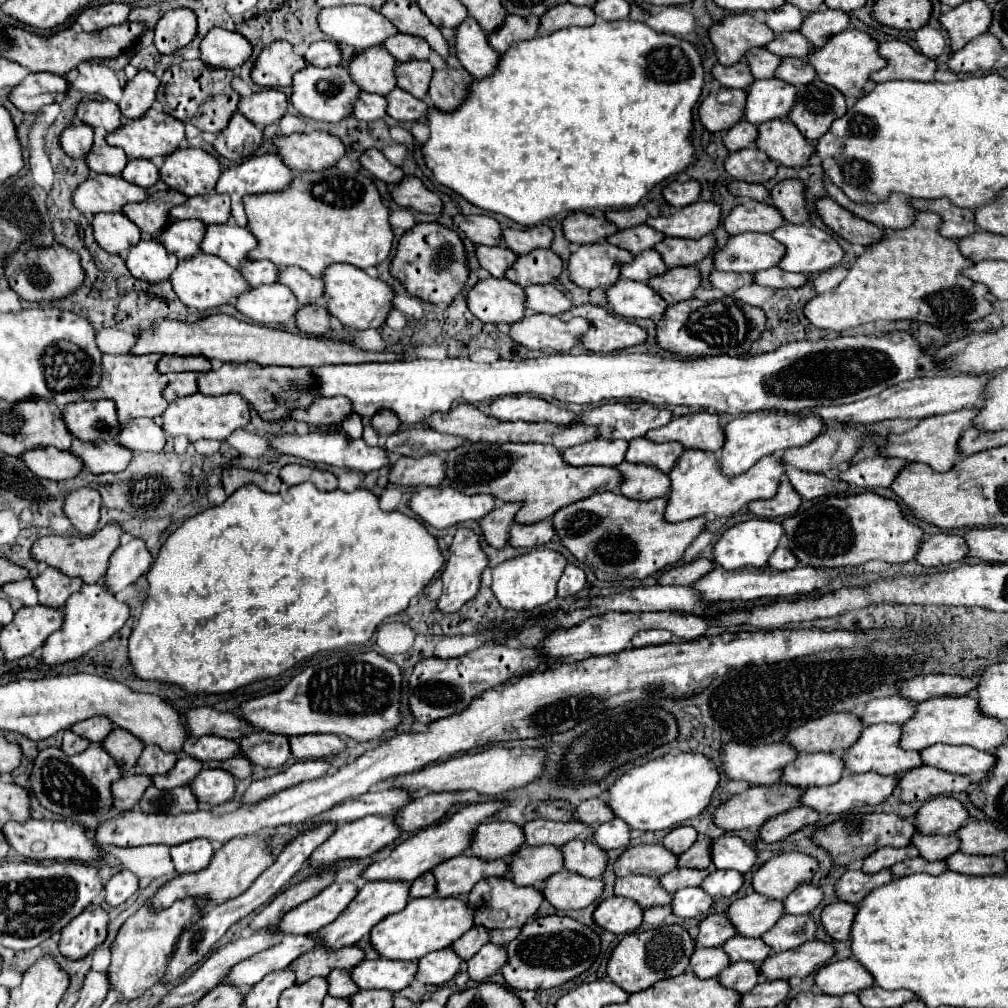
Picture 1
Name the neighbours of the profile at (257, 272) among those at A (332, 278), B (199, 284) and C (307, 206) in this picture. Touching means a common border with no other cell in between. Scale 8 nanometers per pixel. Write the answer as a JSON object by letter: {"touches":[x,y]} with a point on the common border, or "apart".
{"A":"apart","B":{"touches":[243,277]},"C":{"touches":[264,259]}}

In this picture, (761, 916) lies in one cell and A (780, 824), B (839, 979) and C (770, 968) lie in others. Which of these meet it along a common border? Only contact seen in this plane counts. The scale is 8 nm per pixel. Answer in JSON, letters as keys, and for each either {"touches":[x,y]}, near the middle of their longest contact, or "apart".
{"A":"apart","B":"apart","C":"apart"}

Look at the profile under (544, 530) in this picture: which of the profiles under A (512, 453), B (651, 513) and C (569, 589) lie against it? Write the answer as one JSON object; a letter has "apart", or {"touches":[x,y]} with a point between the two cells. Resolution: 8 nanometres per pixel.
{"A":{"touches":[532,523]},"B":{"touches":[553,526]},"C":"apart"}

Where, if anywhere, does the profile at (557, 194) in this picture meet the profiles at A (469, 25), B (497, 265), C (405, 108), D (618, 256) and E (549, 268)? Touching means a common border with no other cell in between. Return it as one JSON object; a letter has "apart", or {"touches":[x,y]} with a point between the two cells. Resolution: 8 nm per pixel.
{"A":{"touches":[491,72]},"B":"apart","C":{"touches":[426,112]},"D":"apart","E":"apart"}

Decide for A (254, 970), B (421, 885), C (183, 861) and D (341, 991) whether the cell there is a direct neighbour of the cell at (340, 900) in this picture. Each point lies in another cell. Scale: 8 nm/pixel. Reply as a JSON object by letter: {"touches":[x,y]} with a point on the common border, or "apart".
{"A":{"touches":[297,934]},"B":"apart","C":"apart","D":"apart"}

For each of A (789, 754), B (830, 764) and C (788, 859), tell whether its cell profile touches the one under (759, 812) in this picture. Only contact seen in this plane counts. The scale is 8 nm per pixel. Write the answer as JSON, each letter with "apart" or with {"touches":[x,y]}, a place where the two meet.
{"A":{"touches":[765,785]},"B":{"touches":[791,786]},"C":"apart"}

